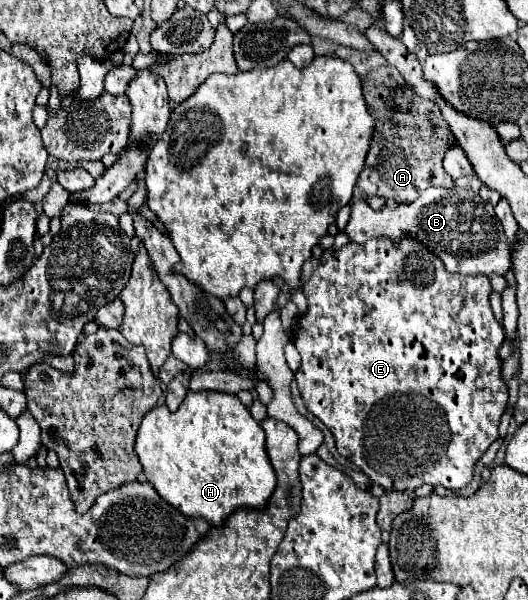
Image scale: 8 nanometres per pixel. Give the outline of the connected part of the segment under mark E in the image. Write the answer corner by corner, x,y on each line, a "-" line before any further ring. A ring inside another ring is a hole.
370,239
370,241
364,243
364,245
360,245
360,243
348,243
348,245
344,245
342,249
338,249
338,251
332,255
330,261
322,263
322,265
312,273
310,281
306,283
304,295
308,297
308,311
298,319
298,323
296,323
296,327
294,327
294,345
296,345
296,349
298,349
300,357
302,357
300,369
294,373
296,383
298,383
298,389
300,389
300,393
302,393
302,399
304,399
304,403
306,403
306,409
308,409
314,417
318,417
318,419
330,429
330,433
334,435
338,453
340,453
342,457
346,457
350,463
354,463
366,477
370,477
370,481
378,483
384,491
414,491
414,489
418,489
418,487
424,485
424,483
428,483
428,485
442,485
442,487
446,487
446,489
460,489
460,487
464,487
464,485
470,483
470,479
472,479
472,469
474,469
476,461
478,461
478,459
486,453
486,449
498,439
498,423
500,423
500,417
502,417
502,413
504,413
504,409
506,409
508,389
506,389
506,383
504,383
502,377
500,377
500,367
502,367
502,363
498,361
498,347
504,343
504,331
500,331
500,323
494,319
494,313
492,313
492,309
490,309
490,301
488,301
490,291
492,291
492,287
490,287
488,277
484,277
484,275
448,273
448,271
444,269
444,265
440,263
440,259
436,259
436,255
432,255
432,251
428,251
424,245
416,243
414,239
402,239
400,243
388,243
388,239

